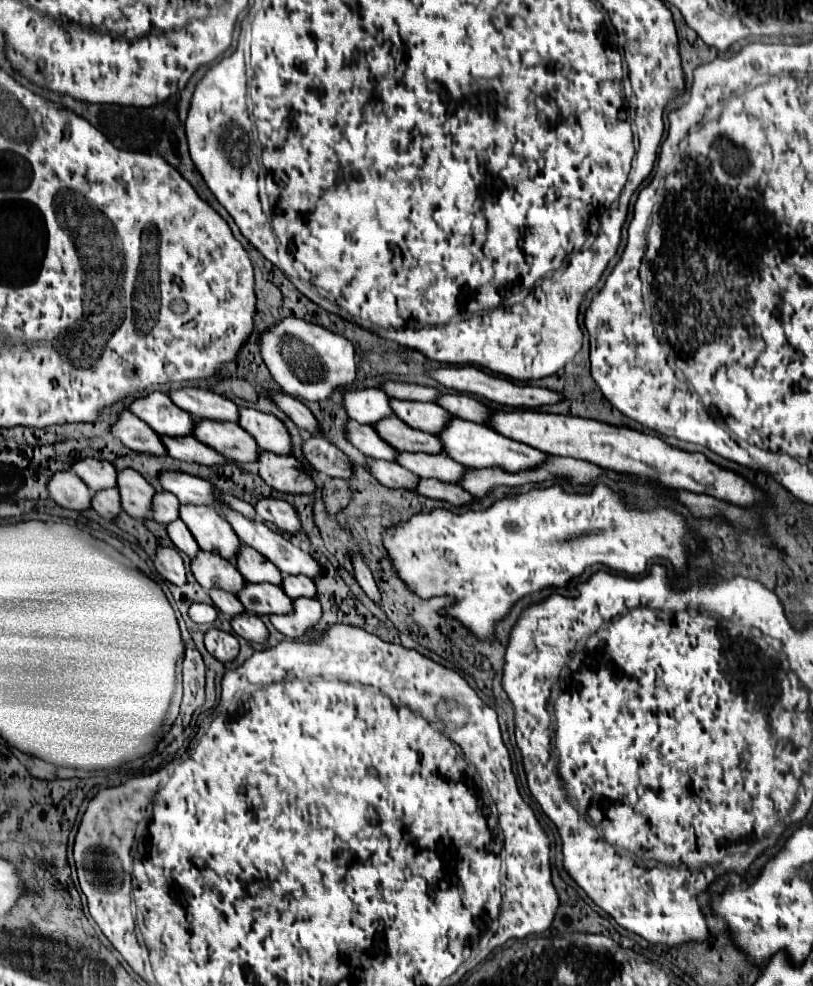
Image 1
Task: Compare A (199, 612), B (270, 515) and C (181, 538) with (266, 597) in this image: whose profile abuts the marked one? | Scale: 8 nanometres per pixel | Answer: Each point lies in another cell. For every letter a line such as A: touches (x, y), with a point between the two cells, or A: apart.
A: apart
B: apart
C: apart

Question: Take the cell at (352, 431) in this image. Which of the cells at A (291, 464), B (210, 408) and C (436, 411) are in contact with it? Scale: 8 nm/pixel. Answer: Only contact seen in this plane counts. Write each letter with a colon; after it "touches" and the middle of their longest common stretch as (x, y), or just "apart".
A: apart
B: apart
C: apart

